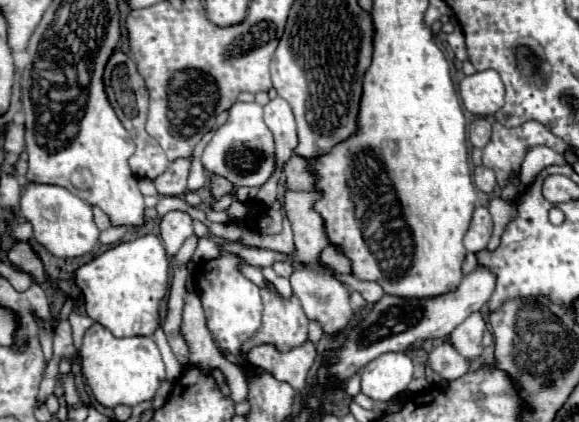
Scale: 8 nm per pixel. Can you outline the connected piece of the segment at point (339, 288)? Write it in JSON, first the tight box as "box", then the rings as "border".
{"box":[283,188,353,336],"border":[[[313,188],[313,190],[285,190],[283,208],[285,208],[287,220],[291,222],[293,244],[295,244],[295,252],[291,254],[291,258],[293,258],[293,262],[299,264],[299,268],[295,268],[293,274],[289,276],[289,282],[291,282],[293,292],[301,300],[307,318],[319,322],[323,334],[335,336],[351,322],[353,308],[351,308],[351,300],[349,300],[349,288],[343,282],[339,282],[335,278],[335,272],[327,264],[323,264],[321,258],[319,258],[319,254],[331,244],[329,236],[325,232],[325,220],[315,210],[315,202],[319,198],[321,198],[319,188]]]}

